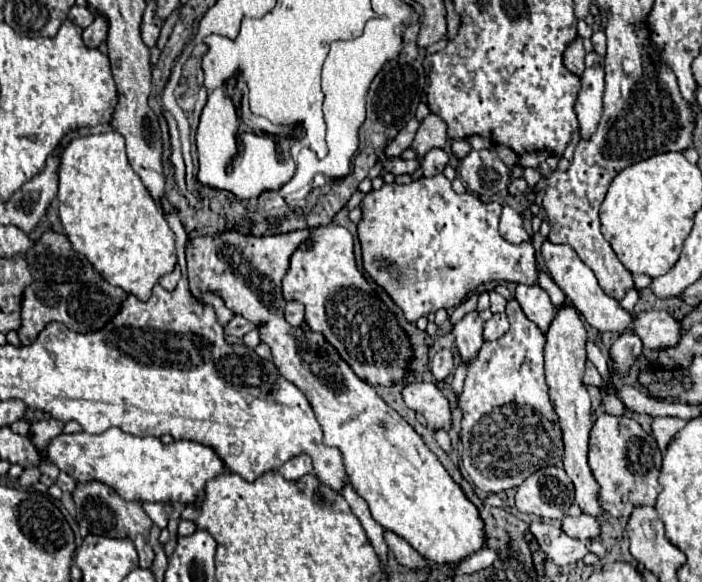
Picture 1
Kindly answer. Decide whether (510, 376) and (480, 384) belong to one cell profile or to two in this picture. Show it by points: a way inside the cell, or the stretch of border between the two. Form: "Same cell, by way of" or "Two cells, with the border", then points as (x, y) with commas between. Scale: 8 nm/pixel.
Same cell, by way of (495, 384)

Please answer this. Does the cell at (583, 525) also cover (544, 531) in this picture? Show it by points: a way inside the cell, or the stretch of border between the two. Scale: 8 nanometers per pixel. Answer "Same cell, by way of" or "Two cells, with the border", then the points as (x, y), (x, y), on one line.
Two cells, with the border (559, 524), (561, 529), (568, 536), (570, 536), (570, 538), (577, 538), (578, 540), (581, 540), (583, 543), (587, 544)

